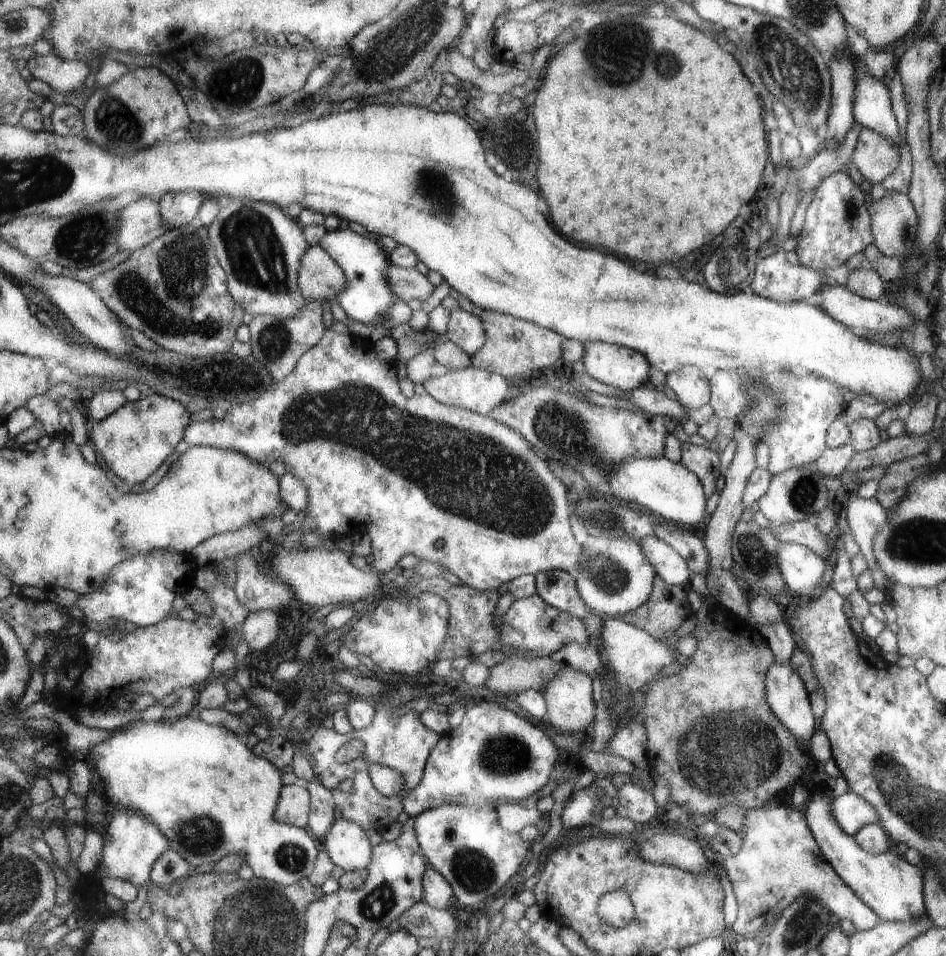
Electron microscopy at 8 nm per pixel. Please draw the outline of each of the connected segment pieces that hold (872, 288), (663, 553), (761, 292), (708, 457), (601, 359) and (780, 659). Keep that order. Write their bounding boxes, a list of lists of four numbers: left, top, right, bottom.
[[844,267,886,301],[639,536,689,587],[746,249,828,302],[679,443,721,497],[583,342,649,391],[757,621,797,664]]

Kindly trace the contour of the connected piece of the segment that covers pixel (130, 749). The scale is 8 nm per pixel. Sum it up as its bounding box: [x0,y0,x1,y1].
[89,718,319,885]

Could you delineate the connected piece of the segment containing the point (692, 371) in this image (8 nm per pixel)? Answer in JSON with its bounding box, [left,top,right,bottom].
[662,366,709,409]

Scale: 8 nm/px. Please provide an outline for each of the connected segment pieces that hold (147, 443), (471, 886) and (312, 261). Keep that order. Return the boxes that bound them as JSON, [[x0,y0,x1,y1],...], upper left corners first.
[[89,393,191,484],[415,804,529,906],[297,243,347,302]]

